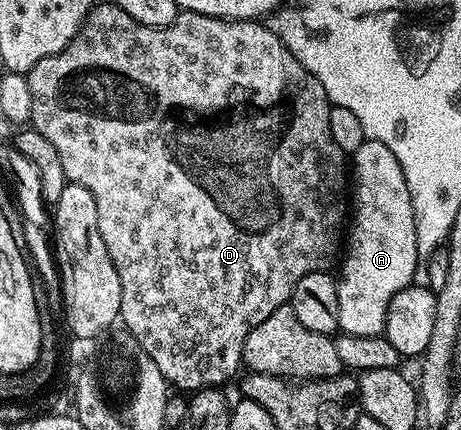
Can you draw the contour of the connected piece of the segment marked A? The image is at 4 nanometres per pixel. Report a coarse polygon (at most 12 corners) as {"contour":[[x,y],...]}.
{"contour":[[394,151],[351,154],[339,332],[379,337],[421,260]]}

